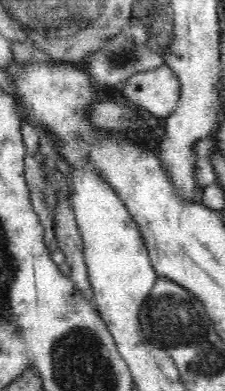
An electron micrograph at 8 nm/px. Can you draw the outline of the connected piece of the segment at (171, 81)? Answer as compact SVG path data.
M164 63L149 71L132 75L115 93L135 108L144 108L156 118L166 118L175 111L180 98L180 81Z

